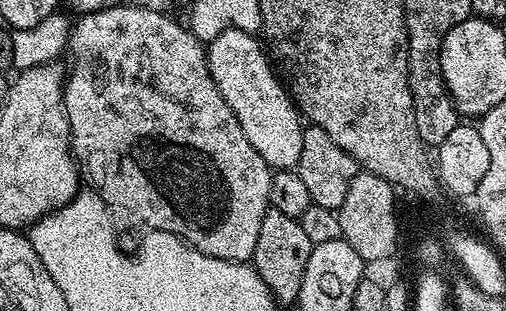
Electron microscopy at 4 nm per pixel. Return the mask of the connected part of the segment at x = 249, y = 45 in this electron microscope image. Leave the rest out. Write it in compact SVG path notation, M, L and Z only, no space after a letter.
M229 29L208 42L206 58L208 71L220 95L224 95L224 103L232 107L232 115L236 115L244 136L252 147L256 147L260 159L264 159L274 171L294 169L300 159L304 121L286 92L263 42L253 33Z

